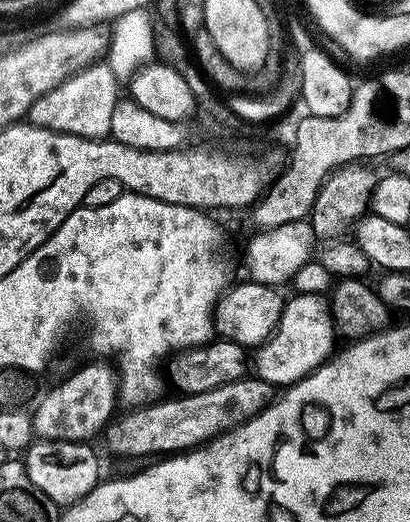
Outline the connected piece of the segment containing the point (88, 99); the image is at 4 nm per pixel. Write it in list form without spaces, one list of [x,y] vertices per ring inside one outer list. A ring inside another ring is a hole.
[[[107,64],[85,66],[34,100],[26,115],[27,121],[33,126],[45,126],[47,130],[73,134],[79,138],[107,139],[112,132],[110,120],[118,101],[116,86],[118,79]]]

